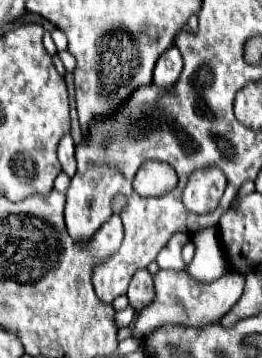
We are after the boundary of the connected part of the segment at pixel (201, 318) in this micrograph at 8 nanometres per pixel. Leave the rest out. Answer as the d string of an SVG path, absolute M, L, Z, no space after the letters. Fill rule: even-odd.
M159 271L155 277L155 289L157 289L157 297L155 301L145 307L137 321L135 321L135 337L143 339L149 331L153 331L155 327L171 321L171 323L185 323L185 325L211 325L211 323L219 323L221 317L239 301L239 297L243 295L245 289L245 277L241 273L233 273L227 271L221 279L213 281L213 283L199 283L193 281L185 271Z

